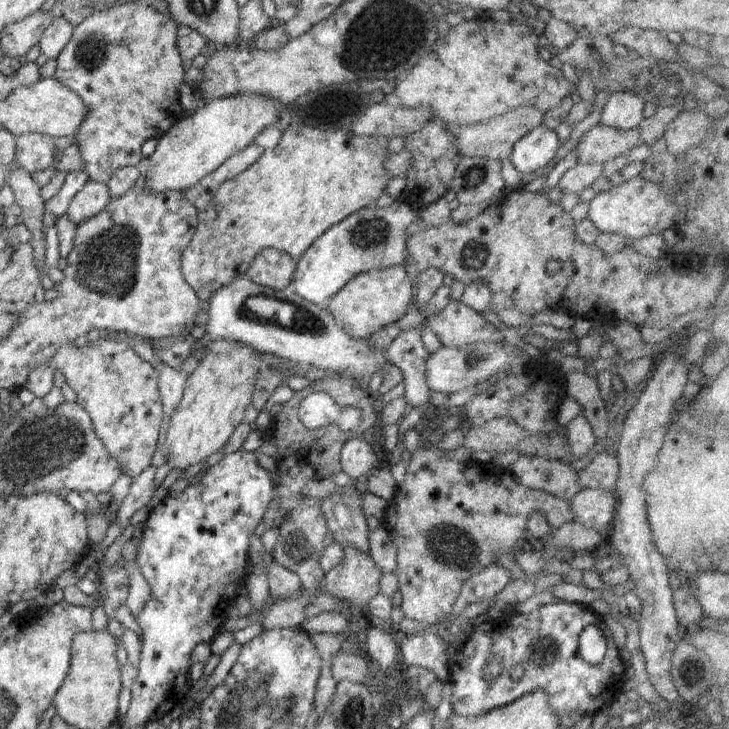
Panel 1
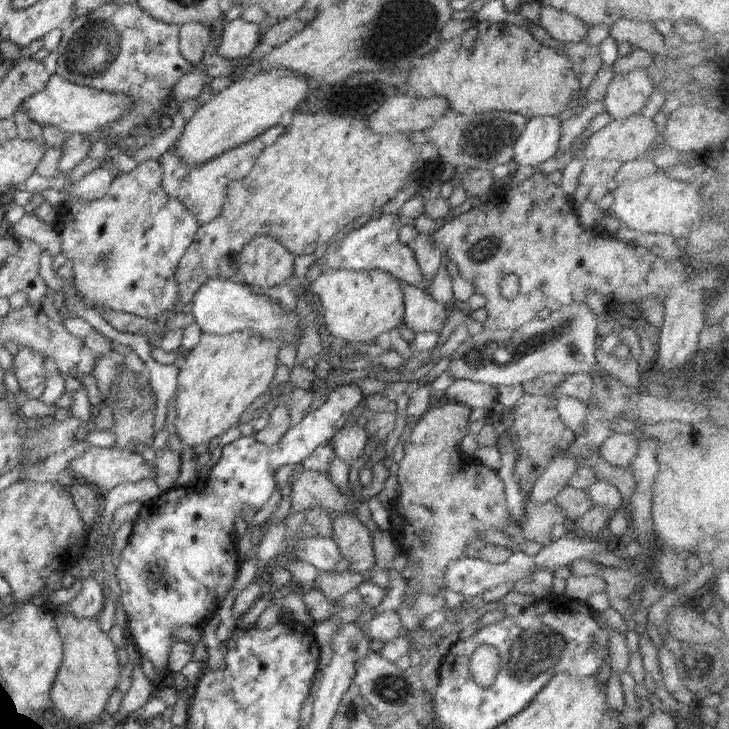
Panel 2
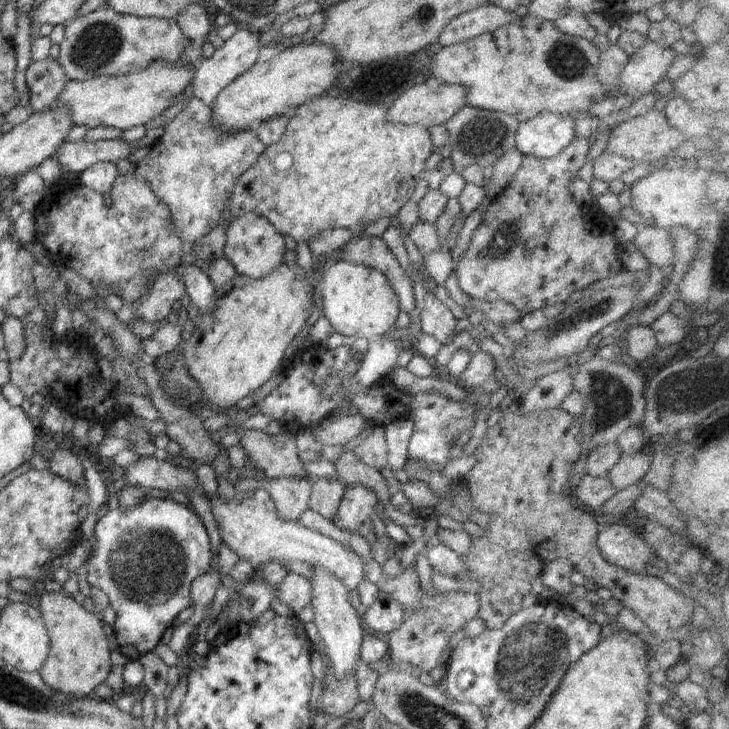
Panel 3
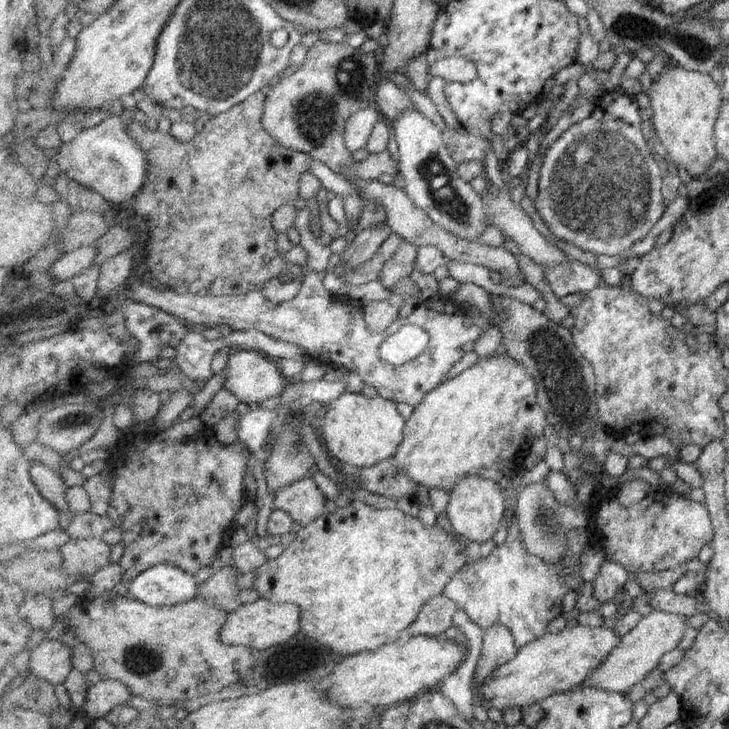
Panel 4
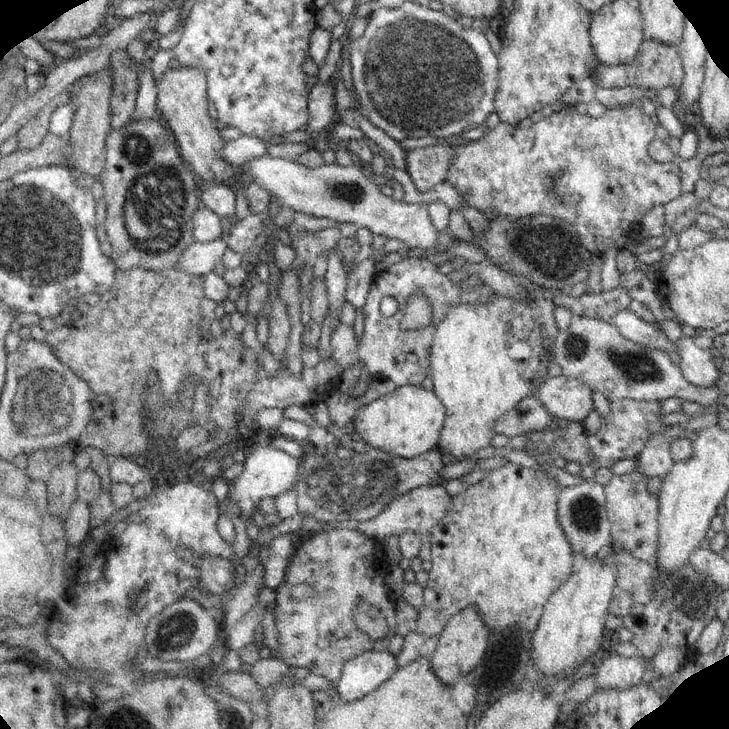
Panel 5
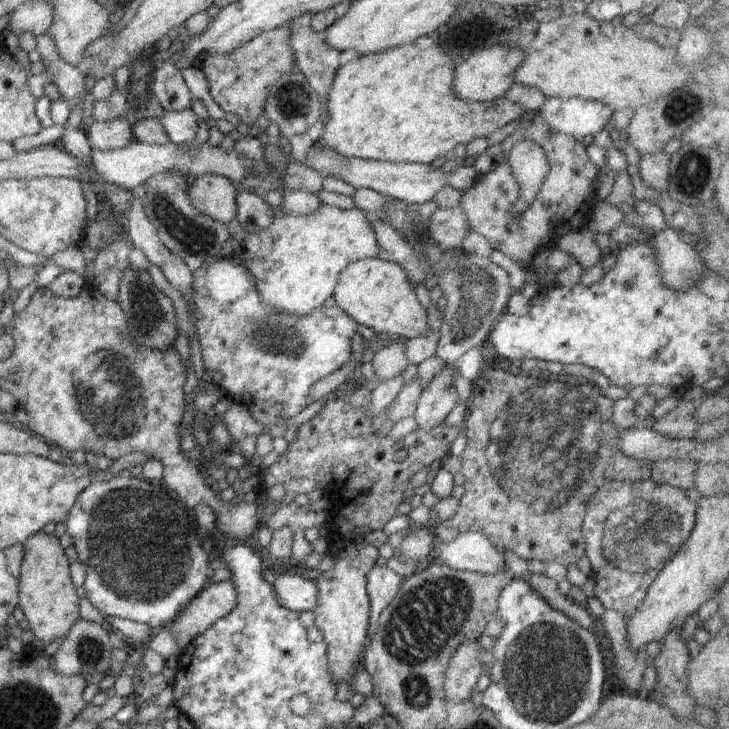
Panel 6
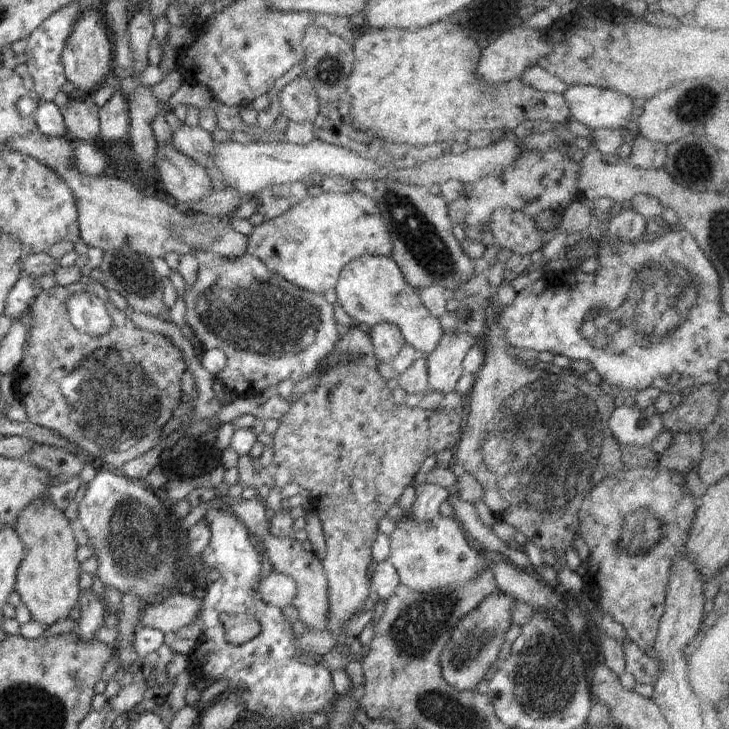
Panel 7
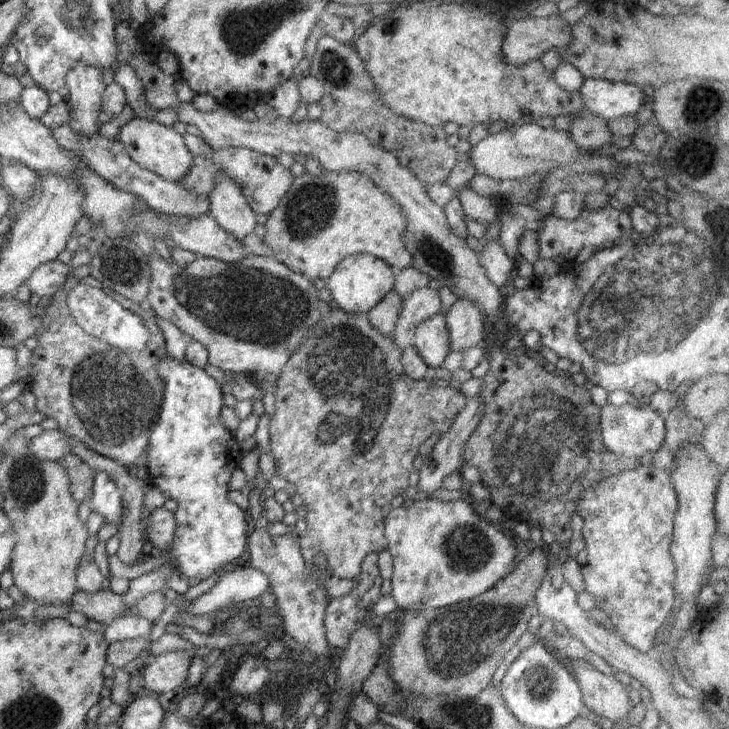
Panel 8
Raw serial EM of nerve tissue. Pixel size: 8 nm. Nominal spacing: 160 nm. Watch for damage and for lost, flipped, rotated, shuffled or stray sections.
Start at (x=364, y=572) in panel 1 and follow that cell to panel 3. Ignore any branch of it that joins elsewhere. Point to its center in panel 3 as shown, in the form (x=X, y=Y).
(x=359, y=503)

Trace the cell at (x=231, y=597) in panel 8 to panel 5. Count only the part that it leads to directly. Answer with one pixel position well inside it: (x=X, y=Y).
(x=239, y=151)

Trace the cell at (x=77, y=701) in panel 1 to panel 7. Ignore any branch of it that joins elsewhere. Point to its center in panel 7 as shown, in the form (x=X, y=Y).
(x=48, y=580)

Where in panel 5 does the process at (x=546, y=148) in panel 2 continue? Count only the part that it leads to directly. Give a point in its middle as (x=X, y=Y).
(x=364, y=673)

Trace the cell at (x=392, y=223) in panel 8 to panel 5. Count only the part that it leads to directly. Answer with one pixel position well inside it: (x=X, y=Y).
(x=476, y=383)

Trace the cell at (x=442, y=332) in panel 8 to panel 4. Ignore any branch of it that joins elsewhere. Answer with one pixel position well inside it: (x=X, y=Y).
(x=360, y=430)

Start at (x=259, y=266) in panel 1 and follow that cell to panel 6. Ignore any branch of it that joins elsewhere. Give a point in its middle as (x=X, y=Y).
(x=211, y=195)

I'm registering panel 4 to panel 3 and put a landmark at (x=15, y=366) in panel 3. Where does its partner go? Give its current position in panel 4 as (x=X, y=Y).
(x=713, y=389)

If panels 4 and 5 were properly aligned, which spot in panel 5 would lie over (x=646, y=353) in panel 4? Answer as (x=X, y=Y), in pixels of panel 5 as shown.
(x=561, y=163)

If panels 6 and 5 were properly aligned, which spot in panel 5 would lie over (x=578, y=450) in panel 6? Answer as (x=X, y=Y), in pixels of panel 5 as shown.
(x=145, y=432)

